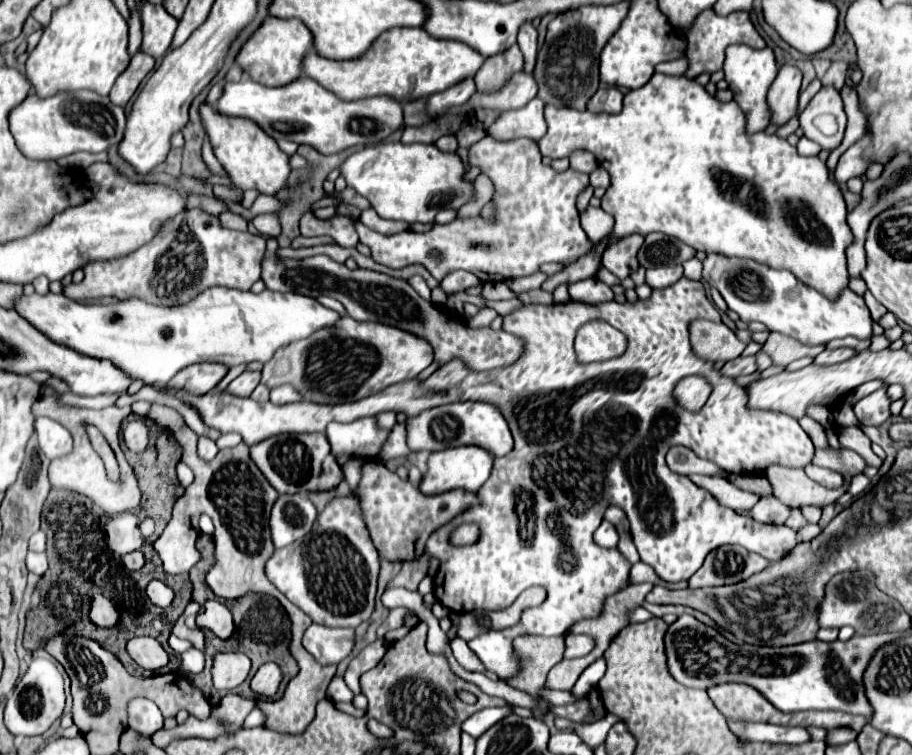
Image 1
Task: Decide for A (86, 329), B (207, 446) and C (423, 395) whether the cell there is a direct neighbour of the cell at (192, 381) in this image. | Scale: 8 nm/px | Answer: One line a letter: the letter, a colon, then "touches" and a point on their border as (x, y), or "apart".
A: touches (195, 364)
B: apart
C: touches (191, 394)

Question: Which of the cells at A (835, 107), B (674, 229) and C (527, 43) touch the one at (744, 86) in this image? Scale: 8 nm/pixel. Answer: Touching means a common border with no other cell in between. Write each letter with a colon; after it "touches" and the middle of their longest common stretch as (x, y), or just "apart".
A: apart
B: touches (745, 118)
C: apart

